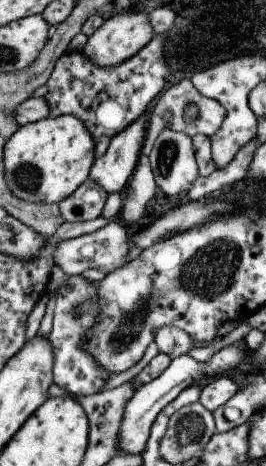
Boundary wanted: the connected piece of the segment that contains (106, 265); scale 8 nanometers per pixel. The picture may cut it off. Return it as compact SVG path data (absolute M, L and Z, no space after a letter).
M111 221L93 233L59 241L53 251L53 264L59 266L68 276L80 275L87 269L95 269L107 275L125 265L128 245L131 246L131 243L128 243L125 227Z

